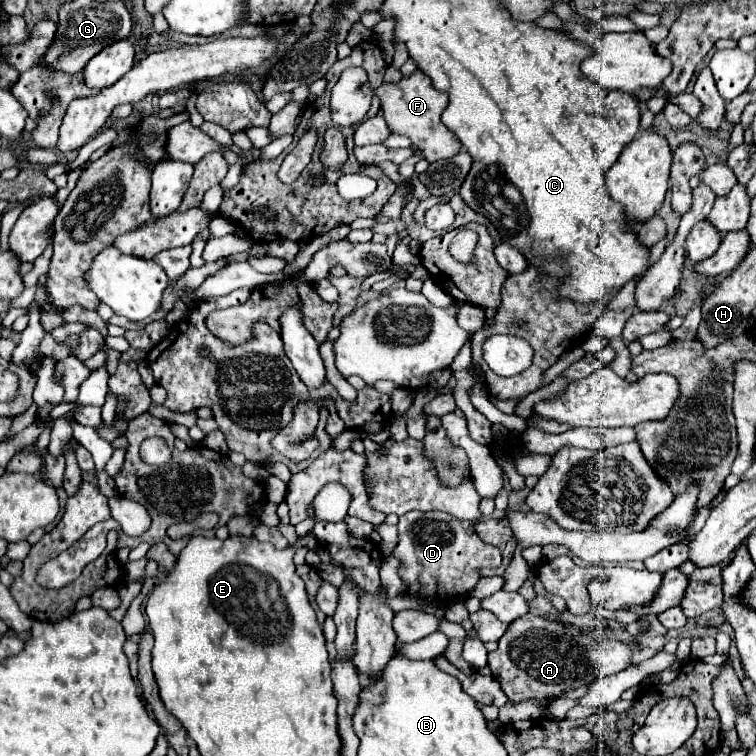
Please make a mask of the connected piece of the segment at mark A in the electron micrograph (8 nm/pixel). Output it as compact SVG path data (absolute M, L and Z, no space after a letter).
M534 613L514 619L498 641L498 649L488 653L488 667L492 669L494 679L498 679L508 699L516 703L526 699L550 703L562 691L590 685L596 679L624 671L630 665L630 647L618 641L610 629L600 625L588 633L576 625L548 621Z

